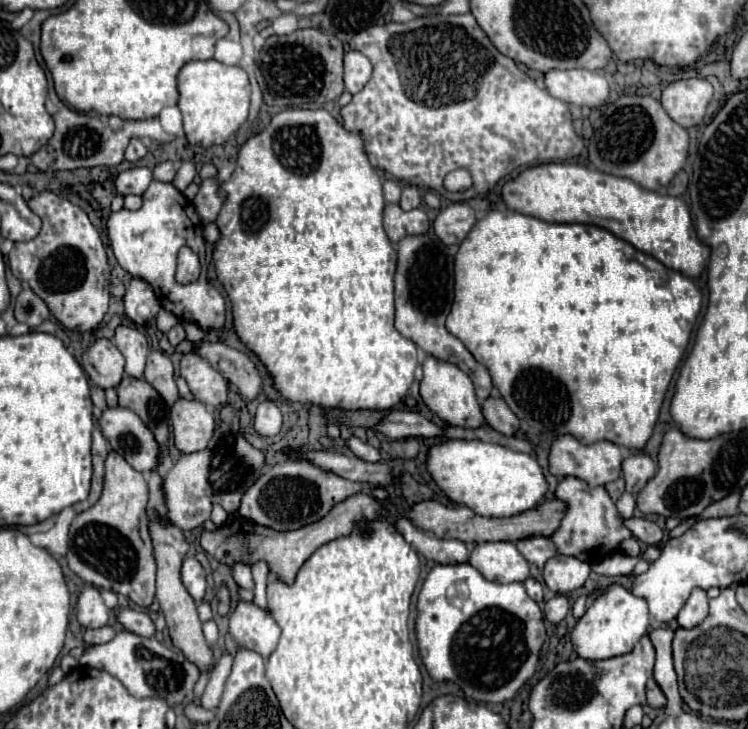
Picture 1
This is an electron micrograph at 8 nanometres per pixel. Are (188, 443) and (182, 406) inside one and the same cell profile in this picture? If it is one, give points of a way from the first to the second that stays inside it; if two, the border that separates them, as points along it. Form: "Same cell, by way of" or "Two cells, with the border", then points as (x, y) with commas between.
Same cell, by way of (174, 416)

